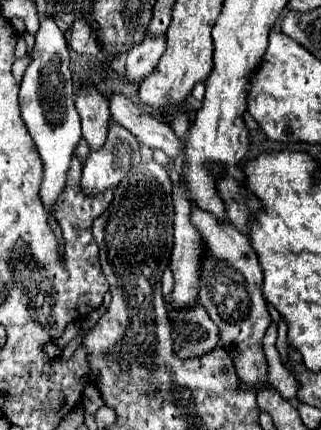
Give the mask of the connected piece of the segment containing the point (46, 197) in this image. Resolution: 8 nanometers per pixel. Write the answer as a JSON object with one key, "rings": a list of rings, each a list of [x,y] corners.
{"rings":[[[45,19],[35,35],[35,49],[31,51],[31,65],[27,67],[21,91],[19,91],[19,105],[23,121],[45,165],[45,175],[41,183],[41,199],[47,209],[51,209],[65,187],[67,167],[73,157],[73,151],[81,139],[81,119],[73,105],[73,81],[69,71],[69,49],[65,43],[63,33],[55,25],[53,19]]]}

